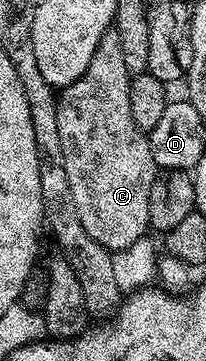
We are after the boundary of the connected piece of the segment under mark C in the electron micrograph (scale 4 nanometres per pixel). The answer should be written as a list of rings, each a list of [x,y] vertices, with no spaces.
[[[112,28],[97,44],[89,68],[57,94],[61,156],[65,156],[65,176],[69,176],[78,220],[93,240],[112,252],[126,249],[148,233],[149,188],[157,177],[150,137],[133,124],[129,112],[132,77],[125,68],[119,31]]]

